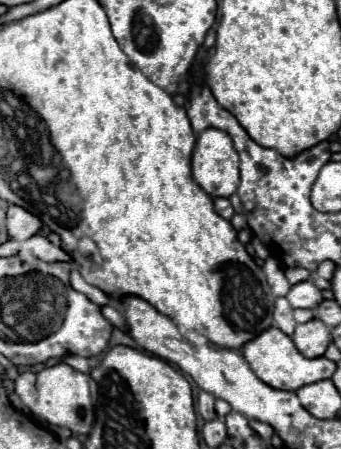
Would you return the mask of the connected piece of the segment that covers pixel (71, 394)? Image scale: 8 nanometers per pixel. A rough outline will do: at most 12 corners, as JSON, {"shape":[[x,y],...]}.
{"shape":[[66,363],[36,379],[36,413],[50,425],[90,433],[88,375]]}

